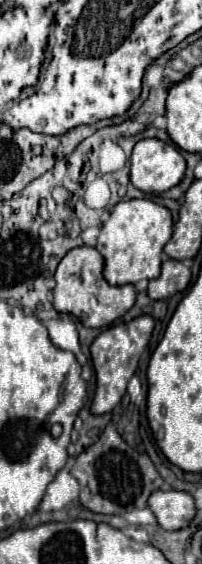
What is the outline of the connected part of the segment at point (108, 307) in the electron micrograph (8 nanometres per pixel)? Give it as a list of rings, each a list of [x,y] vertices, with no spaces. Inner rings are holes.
[[[75,247],[71,249],[57,265],[55,271],[55,289],[53,289],[53,307],[59,313],[75,315],[85,327],[107,327],[121,315],[125,315],[137,297],[133,285],[113,287],[103,277],[103,257],[95,247]]]

